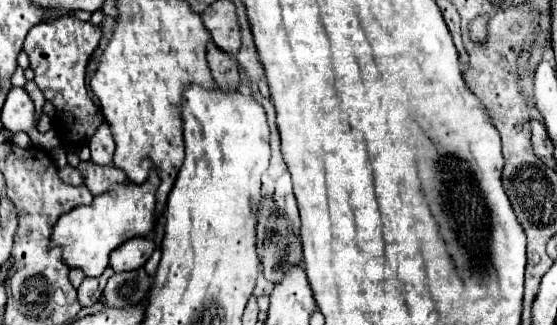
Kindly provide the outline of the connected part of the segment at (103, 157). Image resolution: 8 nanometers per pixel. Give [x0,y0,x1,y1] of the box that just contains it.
[89,122,115,166]

